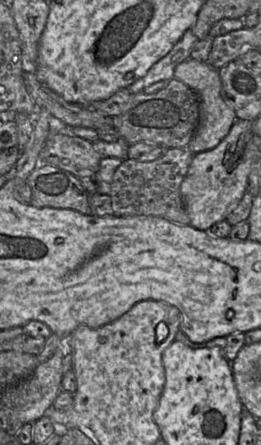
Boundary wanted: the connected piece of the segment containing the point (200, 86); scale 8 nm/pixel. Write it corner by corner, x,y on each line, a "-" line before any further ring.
189,58
176,66
174,78
188,85
199,97
199,125
188,144
190,150
193,154
196,154
213,149
227,135
237,119
234,110
222,98
222,84
218,69
212,67
207,62

